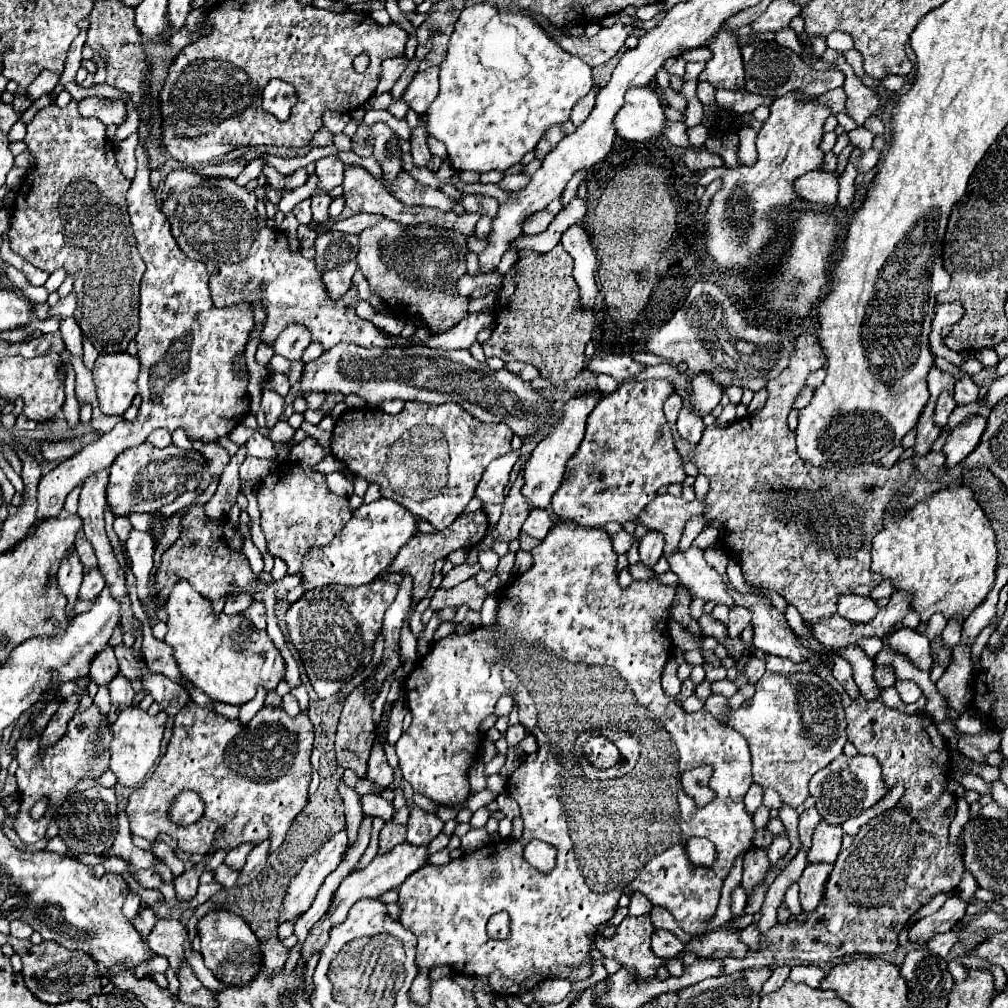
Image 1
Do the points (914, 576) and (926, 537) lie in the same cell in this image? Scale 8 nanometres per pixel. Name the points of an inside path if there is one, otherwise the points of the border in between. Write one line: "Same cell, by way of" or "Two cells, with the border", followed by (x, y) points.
Same cell, by way of (925, 556)

